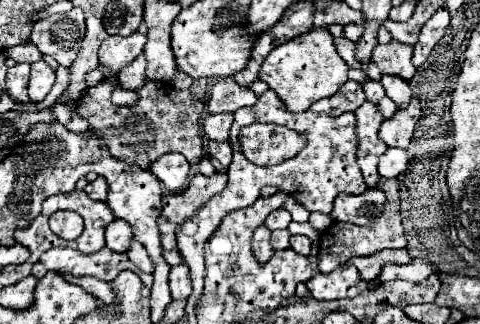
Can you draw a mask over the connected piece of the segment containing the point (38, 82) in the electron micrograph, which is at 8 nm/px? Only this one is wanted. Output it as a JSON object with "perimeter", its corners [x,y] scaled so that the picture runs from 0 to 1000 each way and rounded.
{"perimeter":[[[92,185],[71,191],[63,216],[63,259],[58,259],[63,309],[88,315],[108,265],[113,265],[113,216]]]}

